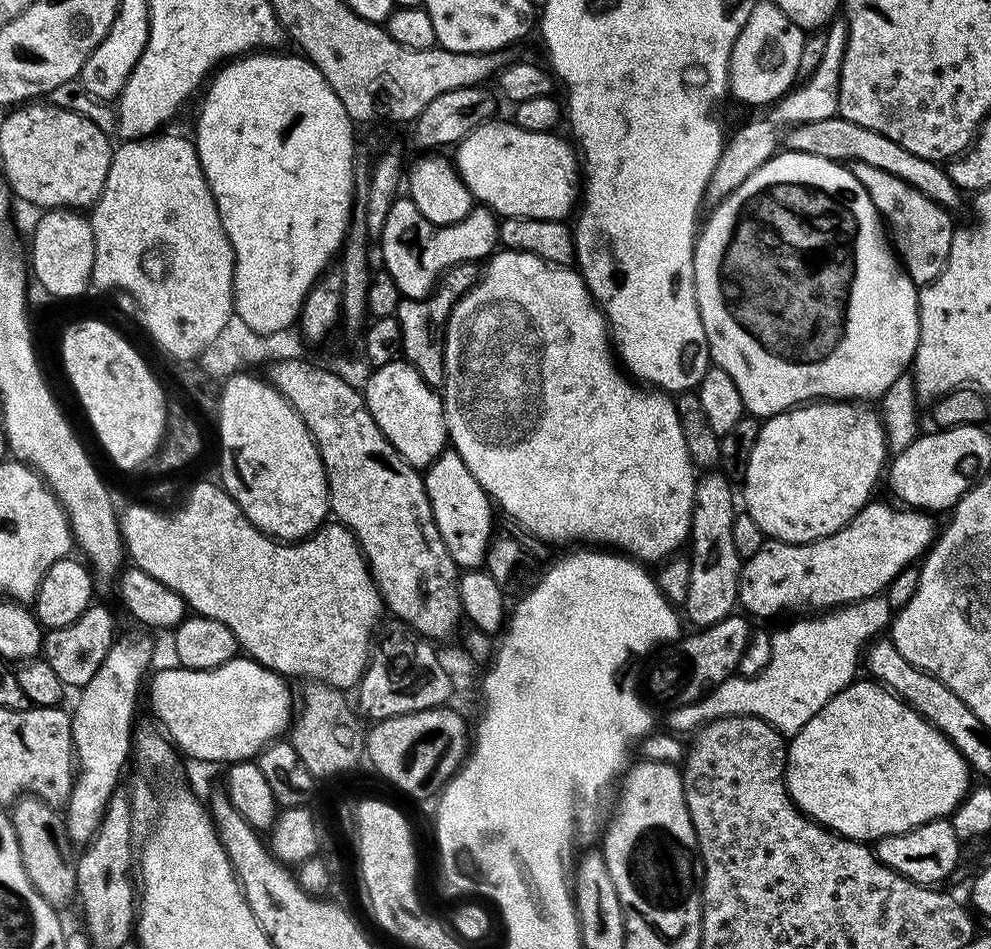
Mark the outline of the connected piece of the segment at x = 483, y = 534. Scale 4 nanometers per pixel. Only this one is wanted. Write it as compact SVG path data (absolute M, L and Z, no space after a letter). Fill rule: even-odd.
M445 450L440 457L438 457L433 464L423 473L424 485L426 486L426 494L430 498L430 506L434 510L434 522L438 526L438 534L442 534L442 542L446 542L446 550L450 550L450 558L454 558L456 567L461 570L476 570L481 567L488 553L488 545L492 543L494 539L494 531L492 532L492 508L494 512L494 504L490 499L487 492L485 492L482 485L480 485L474 478L474 474L470 474L470 470L466 466L466 462L462 462L462 458L455 450Z

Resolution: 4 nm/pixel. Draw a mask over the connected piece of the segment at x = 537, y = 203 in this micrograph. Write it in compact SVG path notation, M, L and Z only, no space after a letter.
M485 122L473 130L466 139L461 140L455 149L454 163L457 171L460 173L461 179L464 180L465 186L472 192L473 201L479 202L483 207L496 213L497 217L505 216L529 216L530 218L538 218L539 220L564 220L573 215L574 209L578 204L578 189L582 184L582 168L578 163L578 152L575 147L567 139L556 136L555 131L551 132L531 132L530 130L522 130L514 122L508 124L496 124L497 122Z

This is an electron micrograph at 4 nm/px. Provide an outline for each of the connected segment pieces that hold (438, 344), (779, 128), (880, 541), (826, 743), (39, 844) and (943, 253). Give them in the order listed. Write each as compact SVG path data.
M475 260L465 264L455 264L440 275L439 280L436 281L436 287L424 299L401 299L400 301L395 318L398 326L402 328L403 359L411 368L418 370L418 374L431 388L443 389L446 378L444 327L448 325L448 319L457 302L480 281L481 271L481 265Z
M837 18L828 25L824 36L824 53L816 64L816 69L808 76L808 81L797 83L795 87L784 93L775 104L771 105L761 116L748 120L736 133L729 135L724 141L724 149L718 158L718 166L714 166L714 174L710 174L710 182L706 193L709 205L715 206L726 199L758 166L765 164L771 156L781 151L784 133L789 128L806 122L822 122L822 118L837 115L840 110L840 75L842 74L842 58L848 45L848 21Z
M879 498L873 499L865 504L862 510L858 510L858 514L854 514L854 518L850 518L846 526L842 526L834 534L805 544L765 539L762 550L743 561L740 569L739 607L752 618L808 618L813 614L842 608L846 604L856 604L859 600L879 597L891 581L902 574L904 568L913 567L931 549L938 535L938 524L936 528L935 522L932 521L935 519L929 513L892 504L883 504Z
M860 678L847 684L839 694L830 698L830 702L826 702L826 706L822 706L822 710L818 710L818 714L814 714L814 718L810 718L810 722L806 722L806 726L799 728L787 741L788 760L784 763L784 781L788 787L790 798L795 802L797 808L811 820L816 821L823 828L827 828L829 832L837 832L847 840L875 842L884 836L911 832L913 828L929 824L932 820L951 817L970 791L970 783L968 784L970 769L959 749L931 721L917 713L907 701L900 699L892 689L872 678L865 679Z
M31 794L19 797L11 805L10 815L14 834L18 834L22 866L26 866L30 882L53 908L64 910L76 896L76 865L63 815L57 809L51 808L46 801Z
M851 162L850 167L854 178L862 182L862 190L870 194L870 202L874 202L880 219L884 221L904 273L917 286L934 282L934 278L942 274L950 254L953 213L922 194L922 190L914 190L914 186L902 182L902 178L894 178L894 174L886 174L886 170L878 170L878 166L869 166L867 162Z

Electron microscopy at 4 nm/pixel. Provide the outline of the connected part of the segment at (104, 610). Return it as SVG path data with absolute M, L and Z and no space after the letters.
M93 602L70 626L58 626L49 628L44 634L44 646L42 649L42 659L53 669L58 678L69 689L79 690L94 678L98 666L106 662L106 654L110 654L110 646L115 642L118 635L116 620L112 617L112 612L106 605L100 602Z

